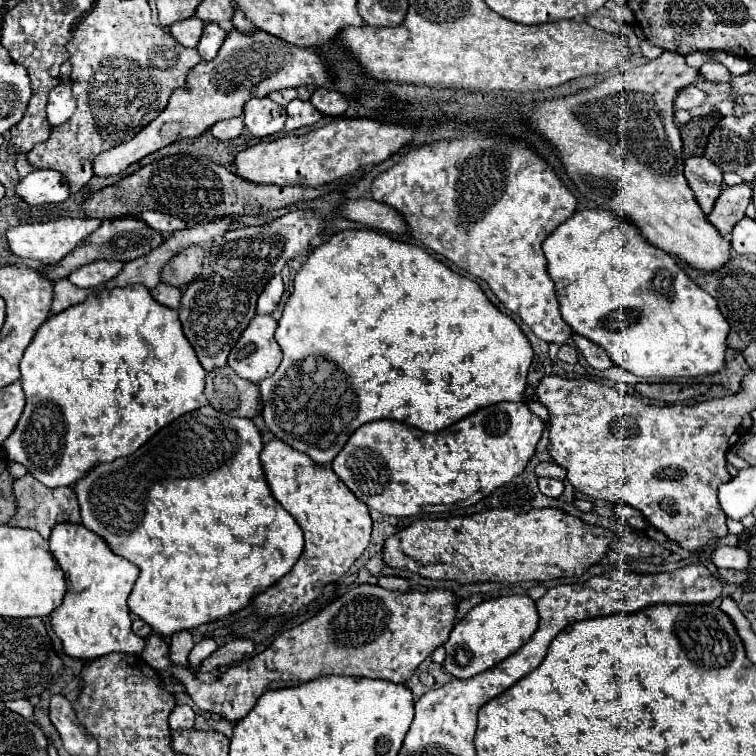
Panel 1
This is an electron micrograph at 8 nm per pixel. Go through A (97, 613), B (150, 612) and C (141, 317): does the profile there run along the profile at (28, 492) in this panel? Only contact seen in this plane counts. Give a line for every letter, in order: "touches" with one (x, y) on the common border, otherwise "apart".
A: touches (60, 522)
B: touches (77, 502)
C: touches (45, 484)

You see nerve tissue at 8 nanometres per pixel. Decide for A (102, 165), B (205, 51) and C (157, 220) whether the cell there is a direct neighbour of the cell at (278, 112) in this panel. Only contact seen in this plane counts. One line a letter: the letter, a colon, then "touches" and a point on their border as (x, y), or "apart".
A: touches (248, 100)
B: apart
C: apart

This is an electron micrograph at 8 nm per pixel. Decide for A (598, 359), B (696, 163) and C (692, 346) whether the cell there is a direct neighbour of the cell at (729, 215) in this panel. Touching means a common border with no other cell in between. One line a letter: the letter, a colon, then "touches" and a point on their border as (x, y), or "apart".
A: apart
B: touches (715, 200)
C: apart

